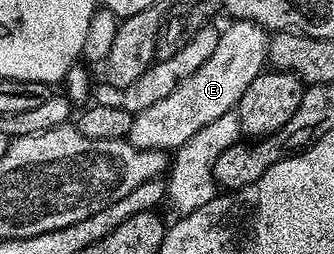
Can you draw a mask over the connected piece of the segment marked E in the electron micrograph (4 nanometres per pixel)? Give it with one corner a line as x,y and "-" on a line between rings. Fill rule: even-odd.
237,19
228,24
227,28
224,26
220,30
217,49
213,49
209,61
205,61
205,65
201,65
193,77
183,81
173,93
169,93
169,97
157,101
157,105
134,112
135,120
127,134
131,144
146,151
174,152
202,126
238,108
245,89
249,89
249,85
253,85
253,81
268,66
269,35
253,21

